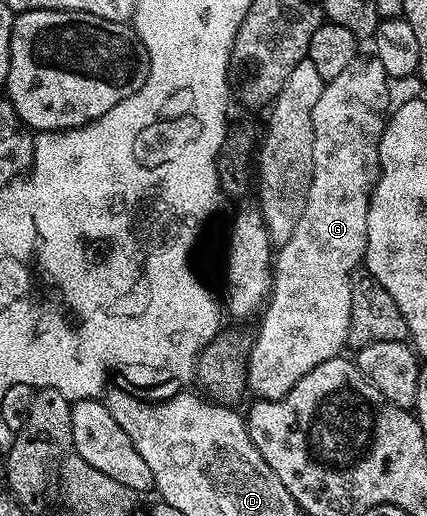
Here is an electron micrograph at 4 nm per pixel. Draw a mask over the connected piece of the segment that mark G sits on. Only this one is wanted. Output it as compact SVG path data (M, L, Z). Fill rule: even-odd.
M358 55L350 63L350 67L344 68L339 75L334 75L334 79L330 79L324 86L322 95L318 95L318 99L314 103L314 111L312 112L312 122L314 123L314 175L312 176L313 187L308 193L308 200L304 203L304 210L296 224L294 235L290 235L290 239L286 239L284 245L279 246L274 253L274 272L272 274L272 291L267 298L266 304L262 309L262 316L259 318L260 330L256 333L256 342L251 342L250 348L247 350L248 359L248 383L247 388L253 398L261 401L277 401L282 399L290 391L290 387L294 387L294 383L298 383L298 379L302 379L302 375L306 375L306 371L314 371L314 367L318 367L318 363L326 363L330 359L341 356L342 350L348 345L348 328L350 327L350 307L352 306L352 286L354 278L352 272L357 268L361 268L364 252L366 251L366 215L370 207L370 199L372 198L372 190L376 187L376 178L380 176L380 140L382 139L382 131L386 114L389 112L388 107L388 79L386 71L382 67L382 63L378 63L378 59L374 55Z

